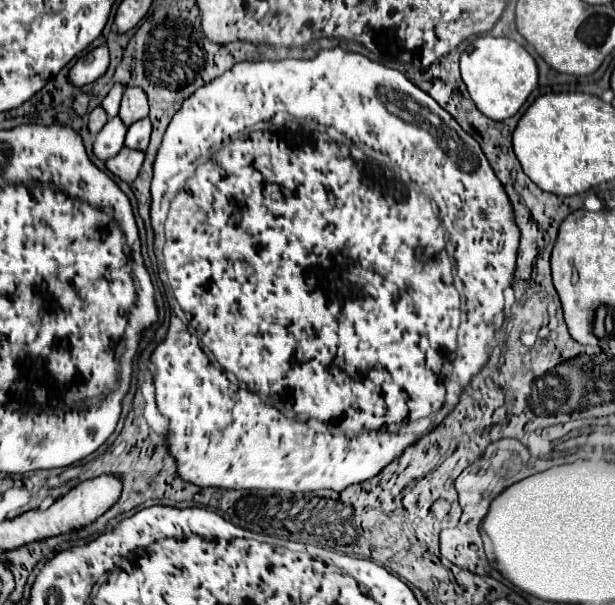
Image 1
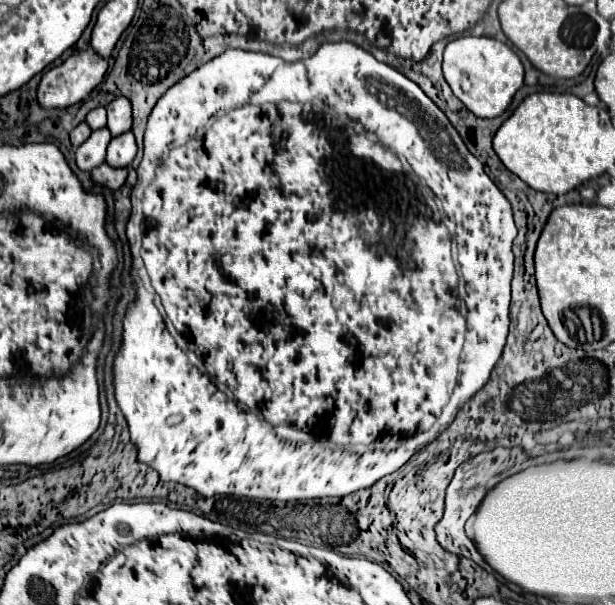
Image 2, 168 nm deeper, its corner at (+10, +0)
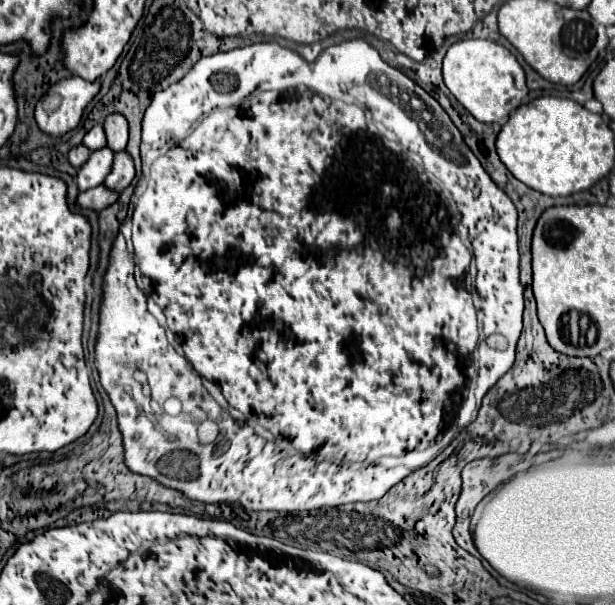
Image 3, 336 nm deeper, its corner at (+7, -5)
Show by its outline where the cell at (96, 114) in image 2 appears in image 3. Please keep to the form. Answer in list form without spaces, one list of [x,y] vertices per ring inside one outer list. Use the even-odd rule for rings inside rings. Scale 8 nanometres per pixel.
[[[94,125],[86,135],[84,135],[84,141],[82,141],[90,151],[96,151],[96,149],[102,149],[106,147],[106,141],[104,141],[104,129],[102,125]]]

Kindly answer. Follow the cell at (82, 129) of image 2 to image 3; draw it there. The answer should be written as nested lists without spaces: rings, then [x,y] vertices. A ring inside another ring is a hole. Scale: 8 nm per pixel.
[[[78,145],[78,147],[70,149],[70,153],[68,153],[68,161],[76,169],[80,169],[88,161],[88,157],[90,157],[90,149],[84,149],[84,145]]]

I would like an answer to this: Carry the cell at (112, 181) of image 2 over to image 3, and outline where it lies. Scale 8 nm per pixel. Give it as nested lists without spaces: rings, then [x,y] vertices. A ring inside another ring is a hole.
[[[104,185],[90,189],[88,193],[78,193],[76,205],[82,209],[92,209],[92,211],[102,211],[104,207],[110,207],[118,199],[118,193],[112,193],[110,189],[104,189]]]

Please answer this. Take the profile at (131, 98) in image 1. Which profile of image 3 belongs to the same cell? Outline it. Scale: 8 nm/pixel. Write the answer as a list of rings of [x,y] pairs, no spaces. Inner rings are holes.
[[[120,113],[108,115],[106,121],[104,121],[104,133],[106,133],[108,147],[114,153],[126,149],[126,143],[128,143],[128,123],[124,121],[124,115],[120,115]]]

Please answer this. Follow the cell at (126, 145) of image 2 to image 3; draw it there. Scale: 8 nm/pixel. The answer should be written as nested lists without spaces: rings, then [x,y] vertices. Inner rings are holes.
[[[116,153],[114,155],[114,167],[112,167],[112,173],[106,177],[104,185],[110,189],[110,191],[116,191],[116,193],[122,193],[130,181],[134,179],[134,163],[132,159],[128,157],[128,153]]]

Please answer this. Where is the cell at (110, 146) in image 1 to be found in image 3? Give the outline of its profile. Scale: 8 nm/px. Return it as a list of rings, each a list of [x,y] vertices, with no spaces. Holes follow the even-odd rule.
[[[108,147],[92,153],[90,159],[78,169],[78,175],[76,175],[78,191],[88,191],[96,185],[102,185],[106,175],[112,171],[112,157],[114,153]]]

